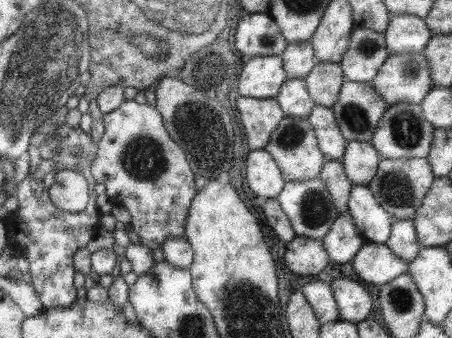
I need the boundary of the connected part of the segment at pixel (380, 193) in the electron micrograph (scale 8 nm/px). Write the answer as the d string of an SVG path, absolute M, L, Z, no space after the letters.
M409 158L400 160L382 159L380 169L373 181L369 184L374 199L397 220L413 220L417 216L418 209L421 207L424 198L430 189L436 175L433 167L430 166L426 158Z

